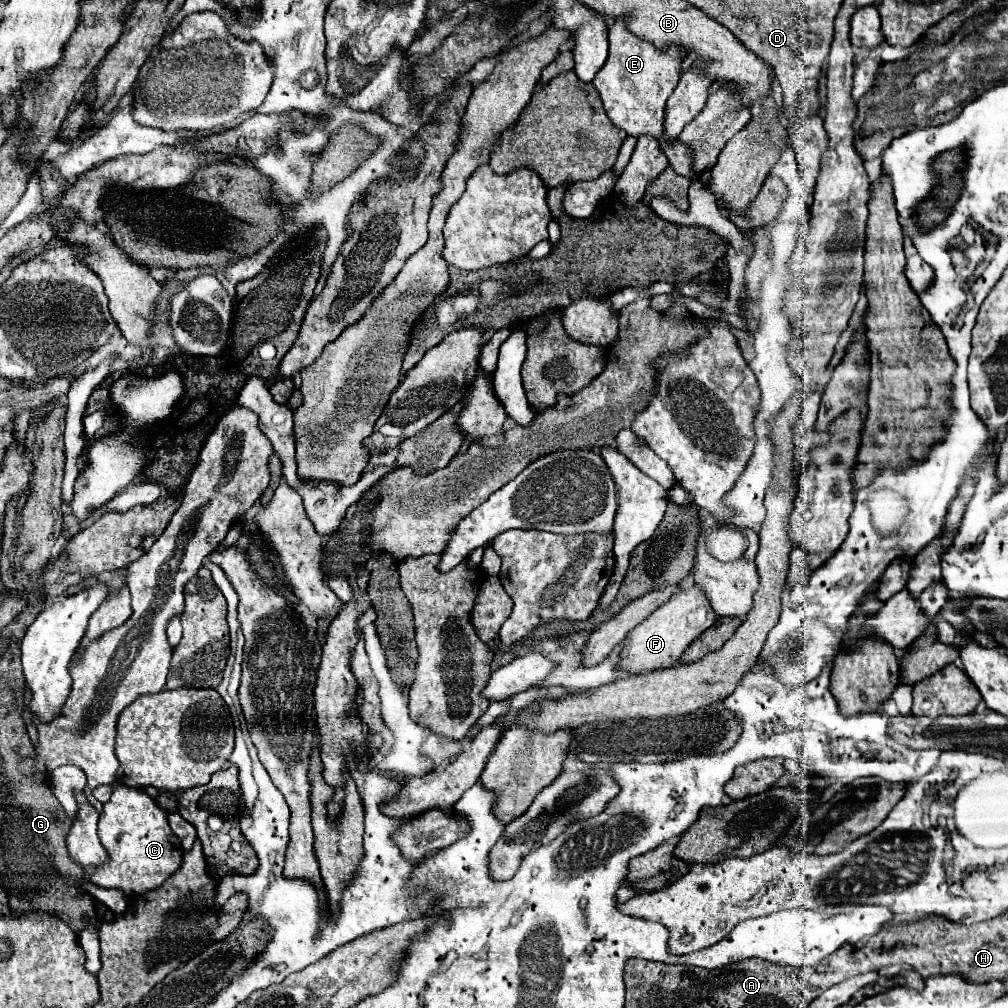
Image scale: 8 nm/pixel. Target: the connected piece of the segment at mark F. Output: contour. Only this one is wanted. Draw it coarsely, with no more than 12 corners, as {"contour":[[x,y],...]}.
{"contour":[[700,588],[678,592],[622,642],[616,668],[670,668],[714,622]]}

